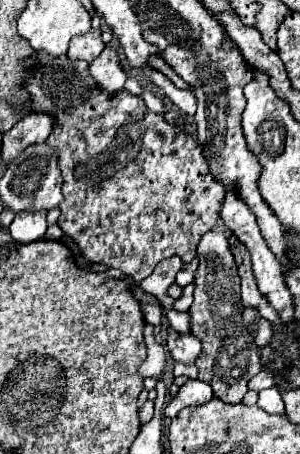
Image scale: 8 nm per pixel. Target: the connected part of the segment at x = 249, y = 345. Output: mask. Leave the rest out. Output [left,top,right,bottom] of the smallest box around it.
[189,229,259,403]

